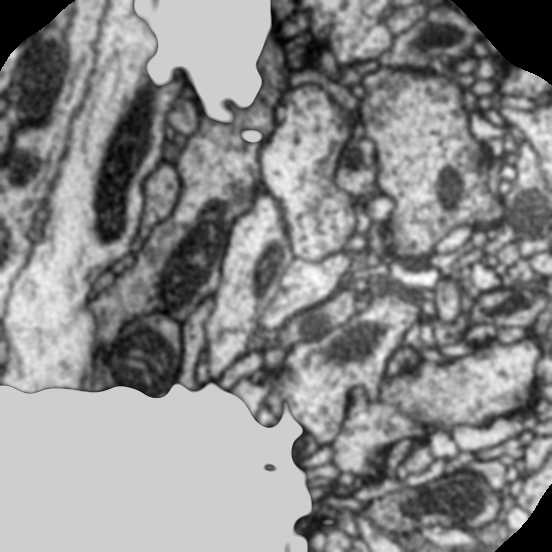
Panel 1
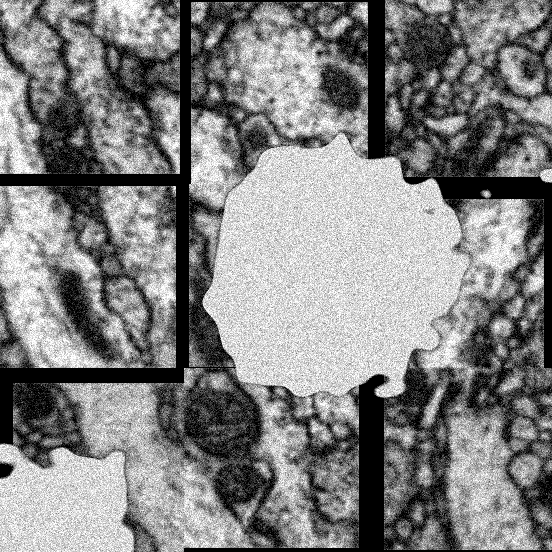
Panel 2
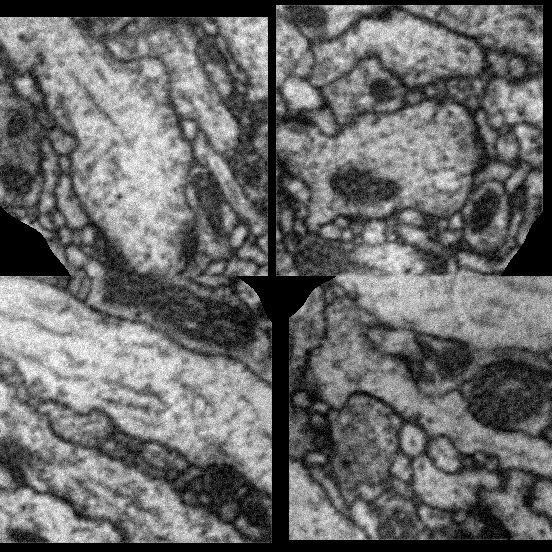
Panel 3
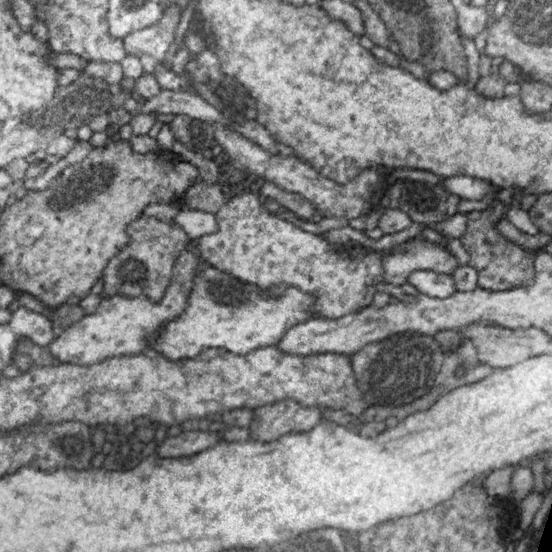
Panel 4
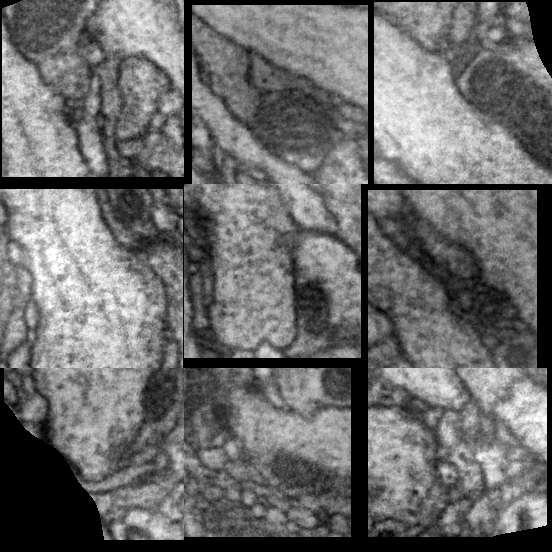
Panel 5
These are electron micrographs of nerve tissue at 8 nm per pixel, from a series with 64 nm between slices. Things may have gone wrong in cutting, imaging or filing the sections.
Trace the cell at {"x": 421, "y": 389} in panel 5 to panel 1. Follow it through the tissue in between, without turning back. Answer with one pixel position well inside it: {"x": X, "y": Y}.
{"x": 298, "y": 165}

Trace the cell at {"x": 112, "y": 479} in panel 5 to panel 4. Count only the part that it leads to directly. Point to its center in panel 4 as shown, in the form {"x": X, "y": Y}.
{"x": 182, "y": 57}

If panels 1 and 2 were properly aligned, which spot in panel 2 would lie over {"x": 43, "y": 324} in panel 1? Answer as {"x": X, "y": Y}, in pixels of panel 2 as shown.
{"x": 153, "y": 486}

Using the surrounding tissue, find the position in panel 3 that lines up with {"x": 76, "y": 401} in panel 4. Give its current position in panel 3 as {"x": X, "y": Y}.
{"x": 502, "y": 13}

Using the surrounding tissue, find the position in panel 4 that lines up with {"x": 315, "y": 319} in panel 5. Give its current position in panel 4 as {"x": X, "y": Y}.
{"x": 205, "y": 284}

